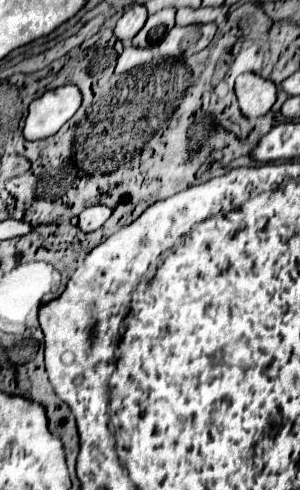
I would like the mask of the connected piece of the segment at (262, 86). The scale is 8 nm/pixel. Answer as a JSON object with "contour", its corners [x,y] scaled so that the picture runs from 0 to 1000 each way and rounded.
{"contour":[[[810,149],[783,165],[783,190],[817,239],[877,239],[917,210],[923,178],[850,149]]]}

